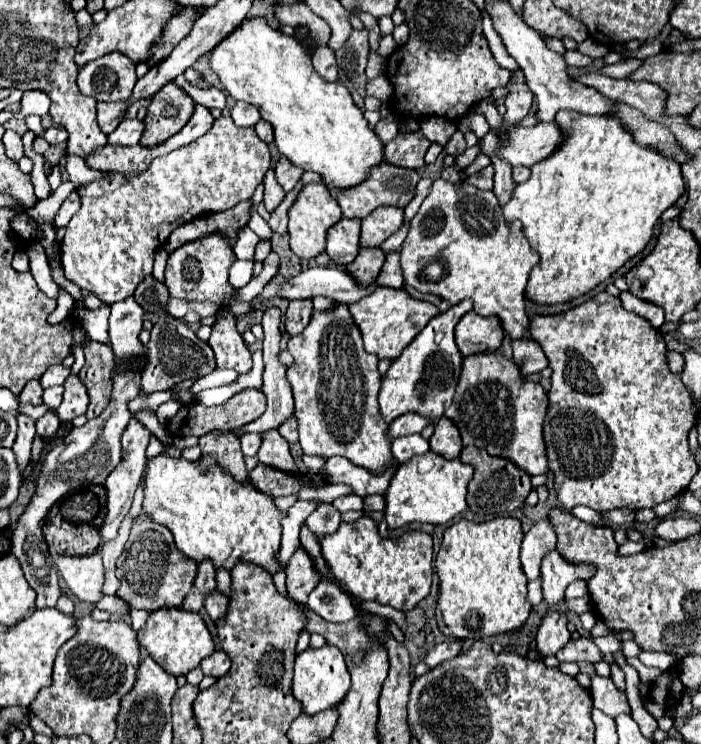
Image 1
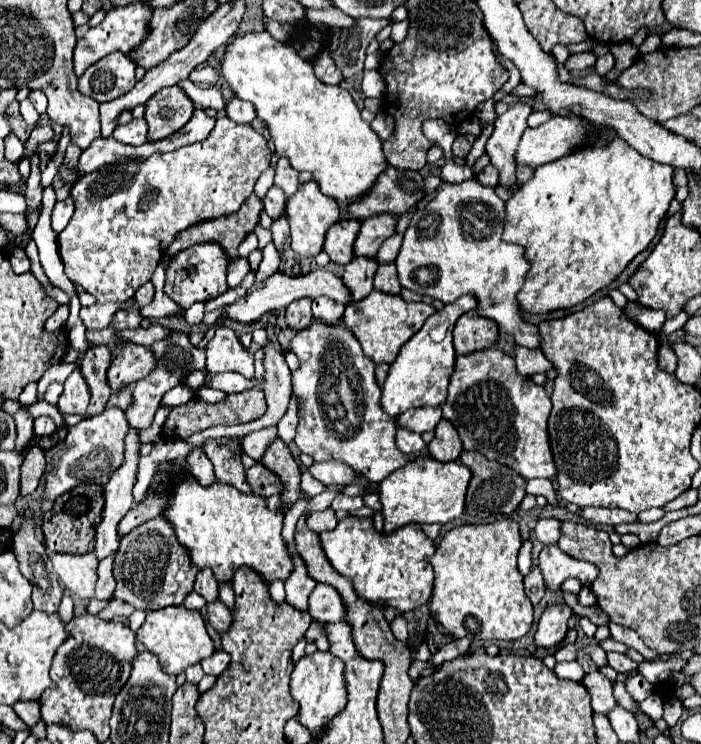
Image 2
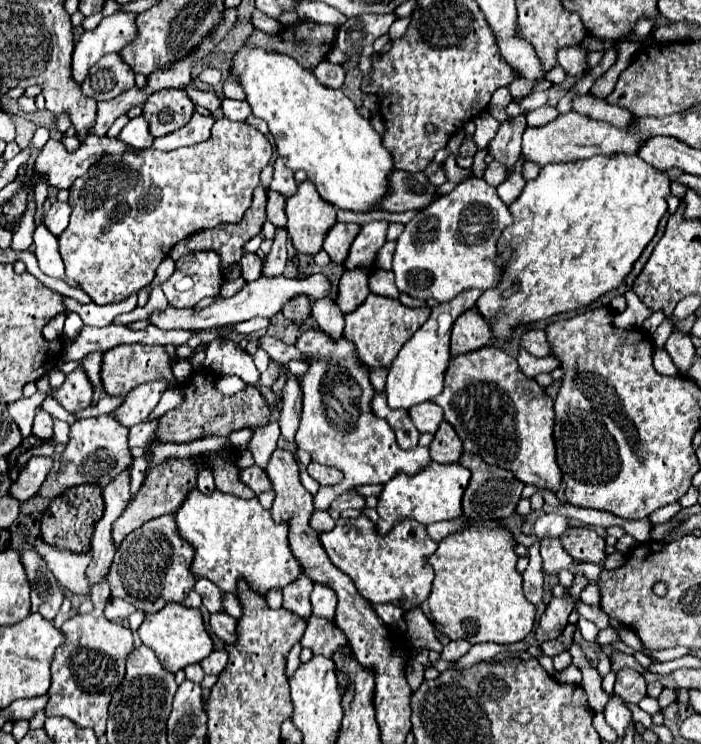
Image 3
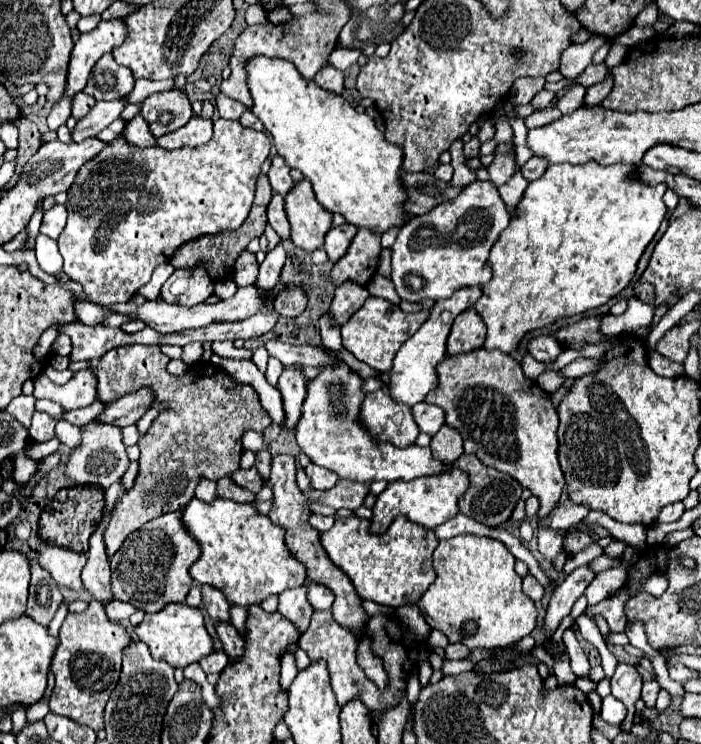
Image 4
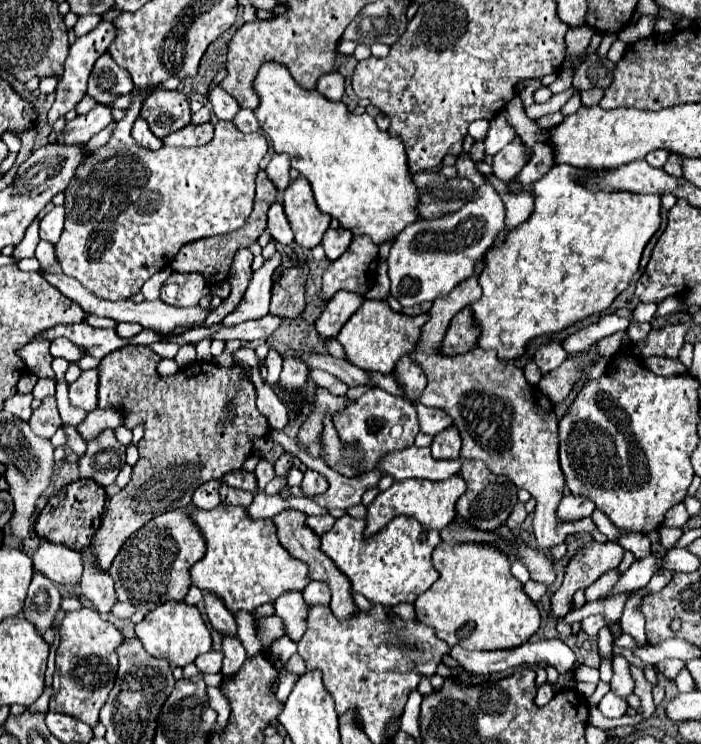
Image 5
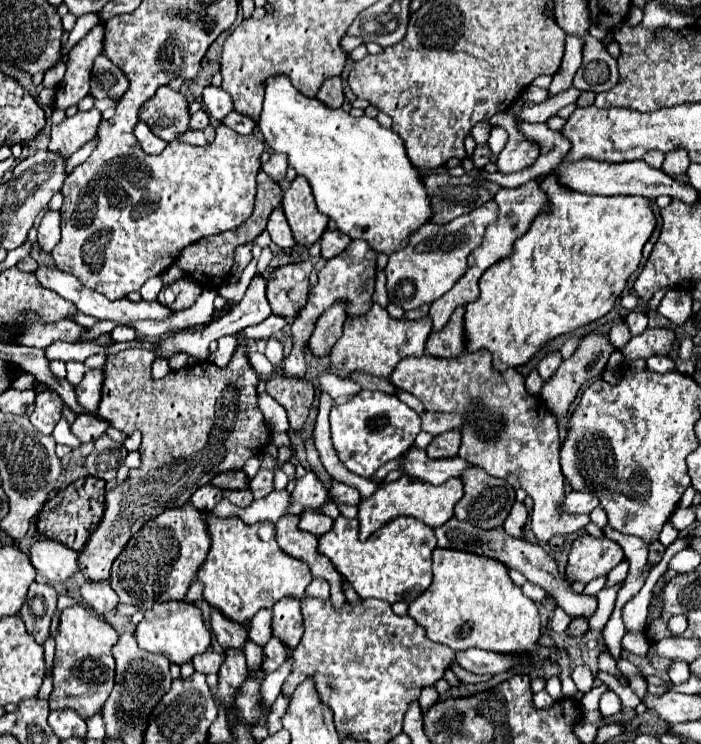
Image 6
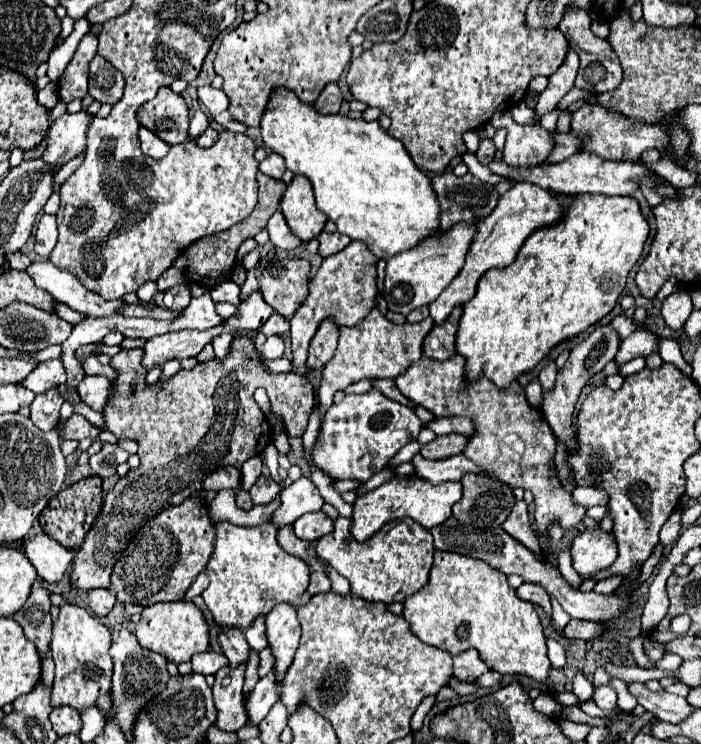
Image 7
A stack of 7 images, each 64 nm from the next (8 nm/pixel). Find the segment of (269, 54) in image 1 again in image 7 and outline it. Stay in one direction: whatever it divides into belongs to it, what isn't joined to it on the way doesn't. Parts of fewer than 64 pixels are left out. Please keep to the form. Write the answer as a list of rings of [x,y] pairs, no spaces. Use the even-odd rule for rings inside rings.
[[[274,88],[268,106],[262,116],[262,140],[264,144],[284,156],[286,168],[294,174],[306,176],[312,182],[316,194],[316,206],[330,220],[336,222],[338,232],[346,234],[350,240],[362,240],[378,256],[388,260],[390,256],[410,250],[418,240],[428,236],[428,232],[438,230],[438,202],[430,188],[428,176],[416,168],[412,158],[400,140],[390,136],[378,120],[366,122],[364,118],[348,118],[344,114],[322,116],[316,112],[314,104],[302,102],[288,88]]]

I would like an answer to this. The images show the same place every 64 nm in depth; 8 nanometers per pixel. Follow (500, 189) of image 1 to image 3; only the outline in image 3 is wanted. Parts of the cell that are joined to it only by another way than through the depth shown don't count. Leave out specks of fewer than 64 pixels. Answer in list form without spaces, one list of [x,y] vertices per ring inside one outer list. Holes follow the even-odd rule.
[[[526,114],[510,116],[510,120],[500,122],[500,128],[492,142],[488,144],[488,154],[500,162],[508,174],[512,174],[514,164],[520,158],[520,140],[526,130]]]

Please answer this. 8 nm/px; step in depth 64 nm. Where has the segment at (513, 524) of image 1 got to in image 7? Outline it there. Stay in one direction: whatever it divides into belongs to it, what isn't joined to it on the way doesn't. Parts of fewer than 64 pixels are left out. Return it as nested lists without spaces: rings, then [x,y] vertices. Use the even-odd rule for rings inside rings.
[[[434,552],[430,580],[420,592],[416,592],[416,596],[404,600],[402,616],[410,622],[410,630],[422,642],[448,650],[452,656],[468,648],[476,648],[482,660],[500,674],[526,674],[536,682],[544,682],[548,678],[550,660],[546,656],[546,638],[534,604],[518,598],[516,590],[508,584],[508,578],[502,572],[496,572],[496,568],[488,568],[484,560],[472,560],[454,552]]]

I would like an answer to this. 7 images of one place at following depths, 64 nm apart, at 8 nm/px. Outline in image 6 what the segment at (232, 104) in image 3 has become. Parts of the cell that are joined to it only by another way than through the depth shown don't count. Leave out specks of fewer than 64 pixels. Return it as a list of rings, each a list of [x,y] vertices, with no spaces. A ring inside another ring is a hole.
[[[208,86],[202,92],[202,104],[208,110],[210,116],[214,116],[216,120],[224,120],[224,116],[228,116],[234,108],[232,108],[232,98],[216,86]]]

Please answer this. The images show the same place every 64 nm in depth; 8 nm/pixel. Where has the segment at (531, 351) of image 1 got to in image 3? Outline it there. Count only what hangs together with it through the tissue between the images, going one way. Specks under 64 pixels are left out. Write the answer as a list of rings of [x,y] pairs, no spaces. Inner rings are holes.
[[[520,348],[518,364],[520,364],[520,370],[522,370],[528,378],[534,378],[534,376],[540,374],[540,372],[552,372],[554,368],[558,368],[558,360],[556,360],[554,356],[536,358],[536,356],[532,356],[528,350],[524,350],[524,348]]]

